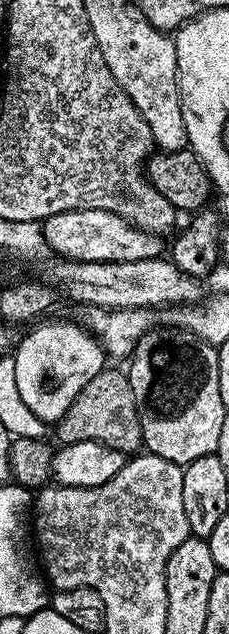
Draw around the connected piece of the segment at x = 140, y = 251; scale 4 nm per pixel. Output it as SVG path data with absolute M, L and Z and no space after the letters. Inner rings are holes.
M73 209L46 218L41 226L47 250L67 261L128 263L136 259L160 257L164 253L163 238L159 234L144 231L112 211Z

